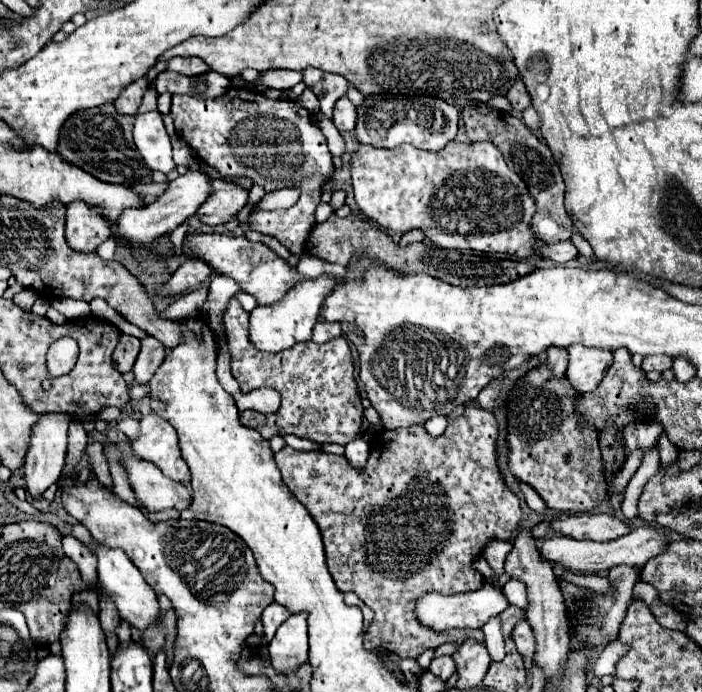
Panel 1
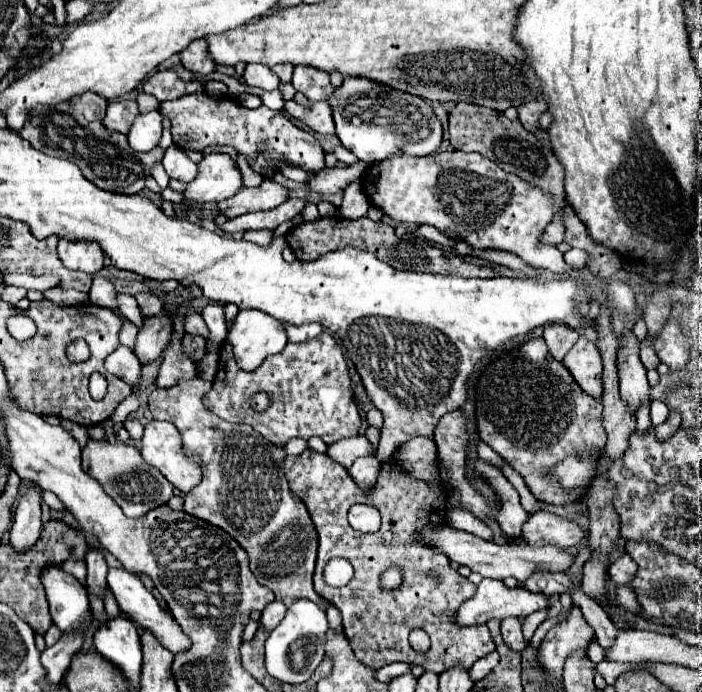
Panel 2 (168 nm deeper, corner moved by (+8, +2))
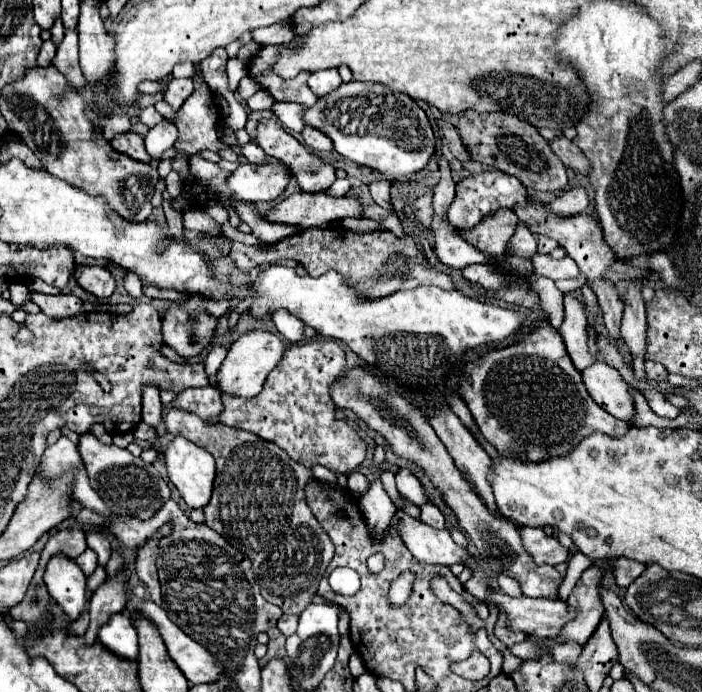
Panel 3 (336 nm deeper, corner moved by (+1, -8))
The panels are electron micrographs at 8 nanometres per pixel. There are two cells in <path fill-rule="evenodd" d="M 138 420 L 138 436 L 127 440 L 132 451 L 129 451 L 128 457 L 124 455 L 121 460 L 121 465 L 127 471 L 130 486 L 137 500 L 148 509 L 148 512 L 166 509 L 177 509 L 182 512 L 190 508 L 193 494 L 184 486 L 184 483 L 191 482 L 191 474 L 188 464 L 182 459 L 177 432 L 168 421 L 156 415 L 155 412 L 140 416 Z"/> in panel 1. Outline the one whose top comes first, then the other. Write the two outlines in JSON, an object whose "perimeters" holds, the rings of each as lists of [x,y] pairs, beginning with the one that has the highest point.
{"perimeters":[[[[155,412],[140,416],[138,420],[138,436],[127,440],[132,449],[130,455],[156,465],[169,479],[183,484],[191,482],[190,470],[182,459],[174,427]]],[[[130,454],[124,455],[121,465],[127,471],[130,479],[130,486],[133,489],[137,500],[148,512],[159,512],[166,509],[177,509],[179,512],[190,508],[192,504],[193,494],[184,486],[182,482],[174,481],[166,477],[160,468],[146,460],[138,460],[137,456]]]]}

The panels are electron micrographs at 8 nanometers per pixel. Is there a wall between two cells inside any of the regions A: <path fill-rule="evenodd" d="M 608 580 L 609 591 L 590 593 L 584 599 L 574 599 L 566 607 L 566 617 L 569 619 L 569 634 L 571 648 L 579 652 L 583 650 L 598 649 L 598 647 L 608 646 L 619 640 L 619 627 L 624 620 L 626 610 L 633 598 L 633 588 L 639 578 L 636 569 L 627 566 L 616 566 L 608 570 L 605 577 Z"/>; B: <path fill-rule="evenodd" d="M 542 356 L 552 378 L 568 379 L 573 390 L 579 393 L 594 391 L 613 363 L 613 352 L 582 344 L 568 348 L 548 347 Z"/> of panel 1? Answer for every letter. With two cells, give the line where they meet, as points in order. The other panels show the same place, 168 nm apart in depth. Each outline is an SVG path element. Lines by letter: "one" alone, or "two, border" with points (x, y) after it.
A: one
B: two, border (566, 348), (565, 351), (568, 358), (567, 367), (564, 370), (565, 377)

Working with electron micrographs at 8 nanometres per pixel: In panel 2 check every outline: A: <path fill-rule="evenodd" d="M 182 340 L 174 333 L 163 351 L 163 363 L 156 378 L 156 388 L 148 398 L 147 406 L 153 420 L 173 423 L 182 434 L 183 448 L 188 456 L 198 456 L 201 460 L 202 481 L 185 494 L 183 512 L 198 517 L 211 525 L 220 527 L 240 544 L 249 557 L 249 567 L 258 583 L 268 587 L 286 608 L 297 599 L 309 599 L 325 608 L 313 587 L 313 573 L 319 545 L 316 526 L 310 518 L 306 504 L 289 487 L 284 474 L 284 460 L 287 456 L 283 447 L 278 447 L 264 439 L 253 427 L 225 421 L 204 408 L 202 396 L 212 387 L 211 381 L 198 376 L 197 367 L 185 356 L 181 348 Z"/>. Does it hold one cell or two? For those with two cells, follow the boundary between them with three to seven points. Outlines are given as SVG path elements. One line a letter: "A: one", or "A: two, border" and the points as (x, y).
A: two, border (197, 376), (180, 380), (168, 388), (156, 387)

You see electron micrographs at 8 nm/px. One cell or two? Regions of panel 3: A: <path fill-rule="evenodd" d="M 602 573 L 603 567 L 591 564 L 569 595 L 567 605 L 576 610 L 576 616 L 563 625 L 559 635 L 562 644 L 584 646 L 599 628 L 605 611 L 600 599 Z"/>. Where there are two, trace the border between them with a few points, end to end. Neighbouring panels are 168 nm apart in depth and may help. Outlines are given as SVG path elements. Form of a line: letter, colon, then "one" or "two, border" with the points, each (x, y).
A: one

